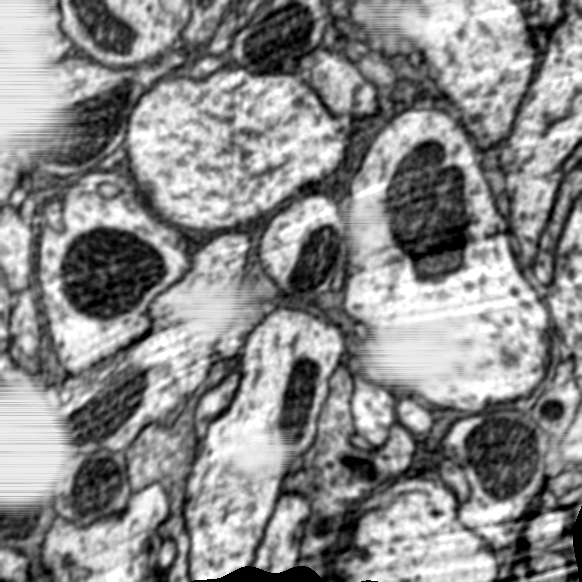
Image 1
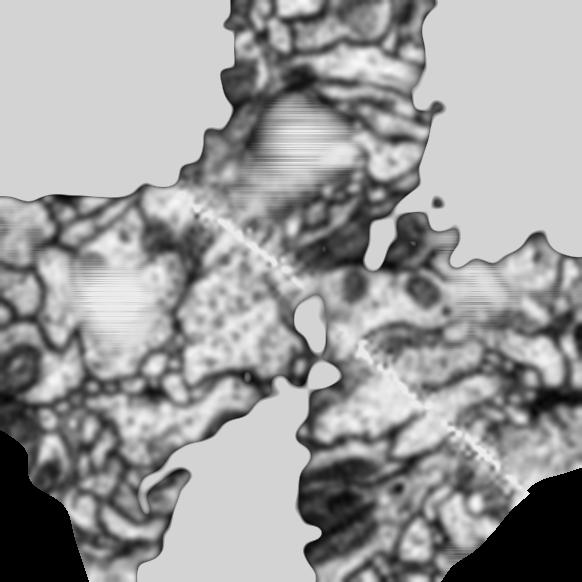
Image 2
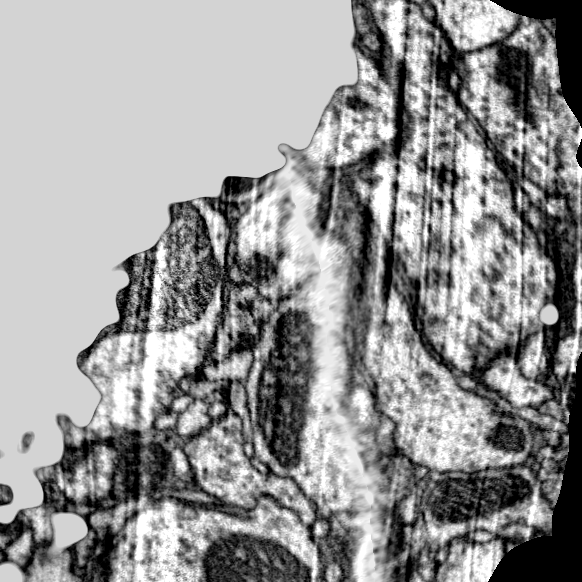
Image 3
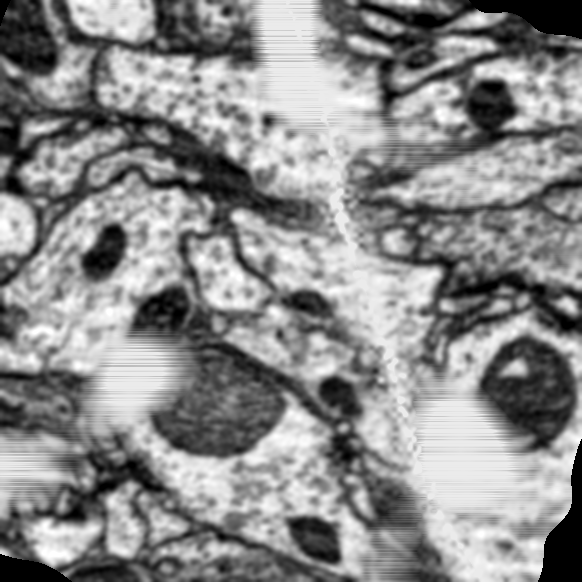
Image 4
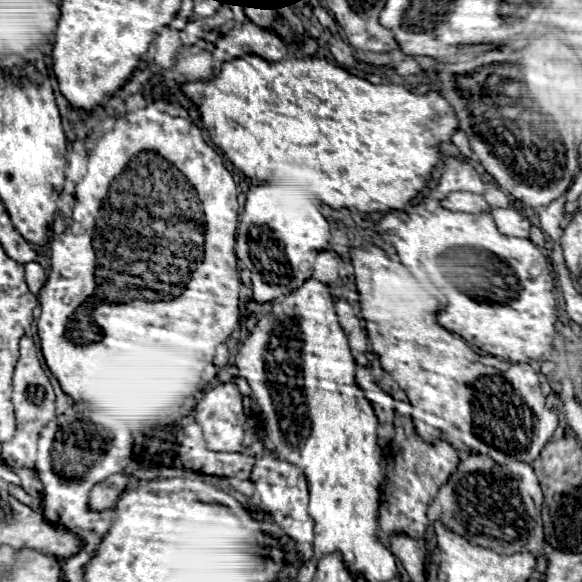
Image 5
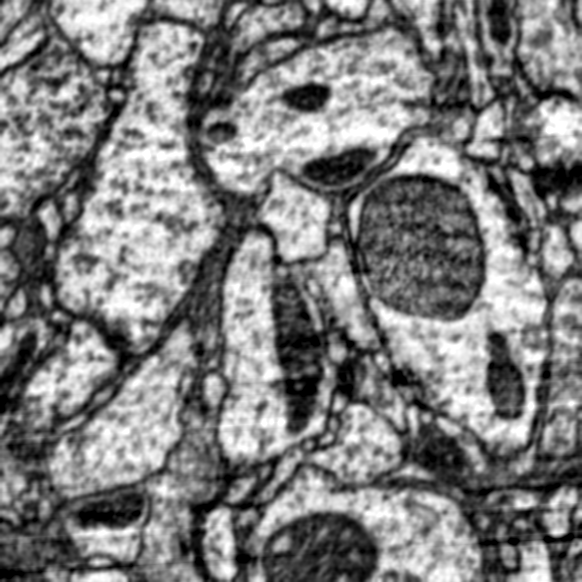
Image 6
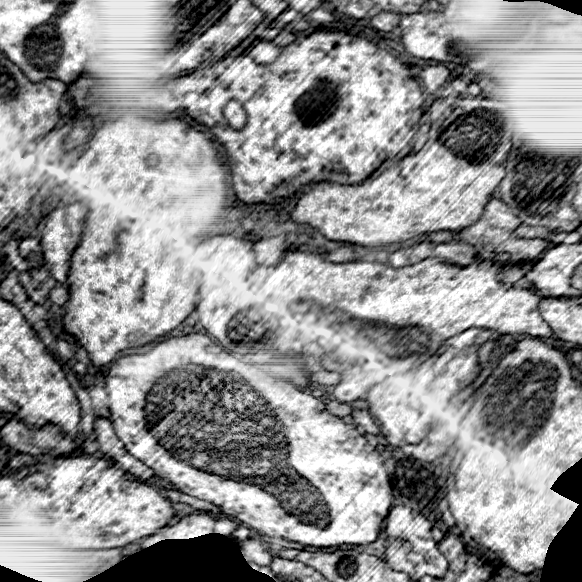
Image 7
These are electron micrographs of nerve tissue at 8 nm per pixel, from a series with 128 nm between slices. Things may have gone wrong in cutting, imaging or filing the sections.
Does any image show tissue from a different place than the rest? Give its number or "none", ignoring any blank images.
2

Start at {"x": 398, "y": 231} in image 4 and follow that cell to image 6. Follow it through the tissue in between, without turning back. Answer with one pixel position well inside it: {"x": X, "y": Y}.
{"x": 213, "y": 388}

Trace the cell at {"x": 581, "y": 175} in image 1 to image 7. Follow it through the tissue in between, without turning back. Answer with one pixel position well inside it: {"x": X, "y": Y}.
{"x": 192, "y": 531}

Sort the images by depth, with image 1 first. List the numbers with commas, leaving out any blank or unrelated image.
1, 5, 7, 3, 6, 4

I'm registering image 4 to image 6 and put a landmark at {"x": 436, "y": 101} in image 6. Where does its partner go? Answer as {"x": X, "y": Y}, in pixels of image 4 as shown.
{"x": 59, "y": 371}

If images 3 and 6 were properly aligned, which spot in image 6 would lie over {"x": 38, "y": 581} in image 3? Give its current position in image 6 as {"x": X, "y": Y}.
{"x": 543, "y": 560}

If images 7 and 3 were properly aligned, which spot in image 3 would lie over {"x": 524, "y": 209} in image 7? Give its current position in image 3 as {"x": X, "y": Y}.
{"x": 432, "y": 494}

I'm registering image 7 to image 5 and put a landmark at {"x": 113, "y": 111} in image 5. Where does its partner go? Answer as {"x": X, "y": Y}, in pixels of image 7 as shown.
{"x": 101, "y": 414}

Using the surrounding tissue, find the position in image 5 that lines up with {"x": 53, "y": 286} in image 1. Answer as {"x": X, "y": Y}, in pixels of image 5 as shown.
{"x": 538, "y": 292}

